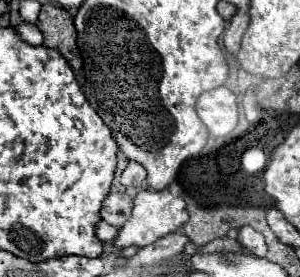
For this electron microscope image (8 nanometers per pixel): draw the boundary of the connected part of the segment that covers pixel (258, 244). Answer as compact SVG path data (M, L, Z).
M243 226L243 228L239 228L237 240L239 240L239 244L243 246L243 250L247 250L249 254L255 254L255 256L263 258L265 252L267 252L263 234L257 232L257 230L253 230L251 226Z

